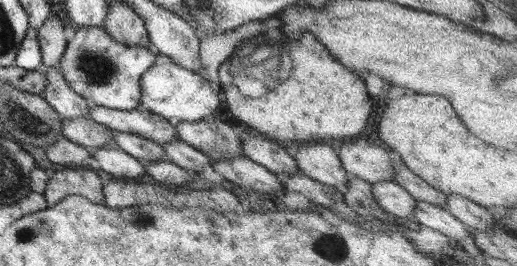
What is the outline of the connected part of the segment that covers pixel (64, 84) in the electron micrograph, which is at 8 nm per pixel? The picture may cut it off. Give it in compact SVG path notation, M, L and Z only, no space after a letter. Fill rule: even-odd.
M59 66L46 67L43 73L47 84L42 97L62 120L88 117L91 103L71 89Z

